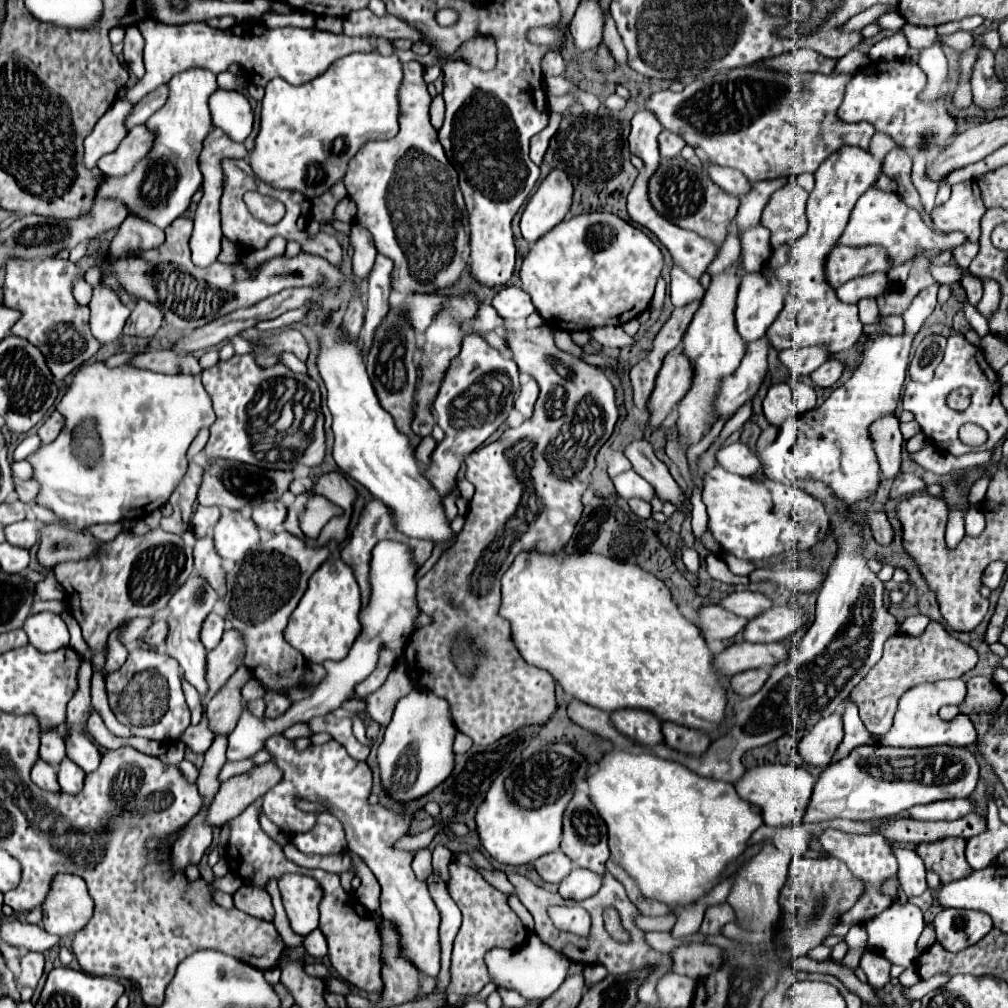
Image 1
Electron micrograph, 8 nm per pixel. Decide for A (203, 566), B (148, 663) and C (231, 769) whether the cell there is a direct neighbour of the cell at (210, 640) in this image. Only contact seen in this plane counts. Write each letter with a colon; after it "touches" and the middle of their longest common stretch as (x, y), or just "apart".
A: apart
B: apart
C: apart

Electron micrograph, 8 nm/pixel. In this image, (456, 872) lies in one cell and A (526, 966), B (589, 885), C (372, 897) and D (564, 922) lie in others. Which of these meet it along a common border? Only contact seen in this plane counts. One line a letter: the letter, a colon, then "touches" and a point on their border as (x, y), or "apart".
A: touches (503, 948)
B: apart
C: apart
D: apart

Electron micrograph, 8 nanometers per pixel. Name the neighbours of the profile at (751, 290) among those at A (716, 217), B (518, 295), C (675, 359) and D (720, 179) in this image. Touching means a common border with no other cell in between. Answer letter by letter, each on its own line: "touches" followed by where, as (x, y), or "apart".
A: apart
B: apart
C: apart
D: apart

